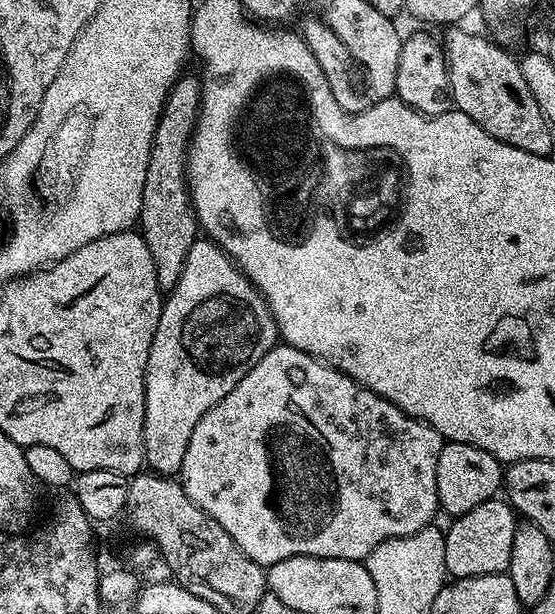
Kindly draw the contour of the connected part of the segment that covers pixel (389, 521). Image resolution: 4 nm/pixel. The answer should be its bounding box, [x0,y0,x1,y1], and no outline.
[180,342,443,566]

